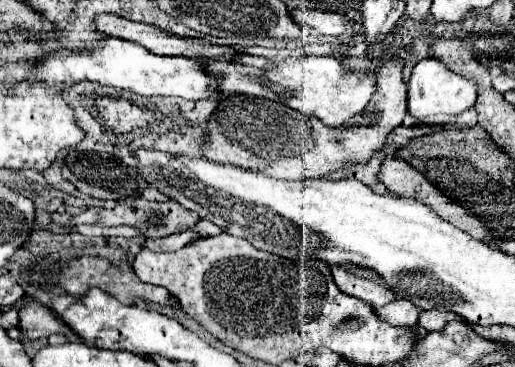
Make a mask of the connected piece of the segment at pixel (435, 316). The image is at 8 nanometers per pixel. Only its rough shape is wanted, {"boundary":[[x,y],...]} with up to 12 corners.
{"boundary":[[421,310],[417,325],[428,332],[441,331],[452,319],[450,311]]}

